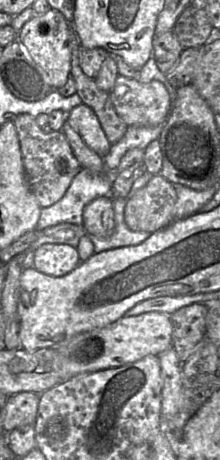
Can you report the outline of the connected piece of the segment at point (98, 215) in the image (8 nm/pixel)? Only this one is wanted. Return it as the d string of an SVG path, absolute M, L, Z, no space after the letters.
M101 196L84 207L83 226L87 234L109 238L115 229L113 198Z

